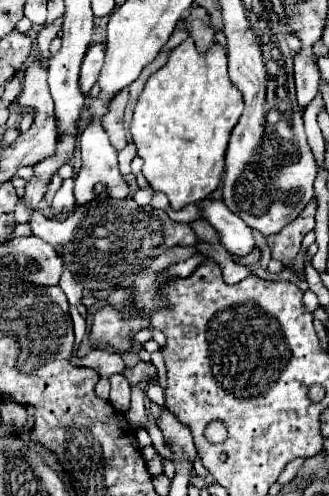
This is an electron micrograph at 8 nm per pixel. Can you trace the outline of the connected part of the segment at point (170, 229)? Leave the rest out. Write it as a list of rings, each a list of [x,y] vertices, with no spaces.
[[[105,199],[105,201],[91,201],[91,203],[85,203],[85,205],[79,205],[65,221],[53,221],[53,219],[46,218],[43,213],[35,211],[31,215],[31,231],[33,235],[41,237],[43,241],[47,241],[49,245],[55,247],[55,251],[61,255],[61,259],[67,263],[67,269],[73,273],[73,277],[77,279],[79,285],[83,285],[85,289],[89,289],[89,283],[93,279],[97,279],[97,291],[101,289],[115,289],[119,287],[131,273],[139,273],[143,271],[145,267],[149,267],[149,263],[161,255],[165,249],[173,247],[173,245],[195,245],[197,251],[209,259],[215,259],[221,269],[223,269],[223,275],[229,283],[239,283],[241,279],[253,275],[253,271],[249,269],[249,265],[243,265],[243,263],[237,263],[233,261],[233,257],[221,247],[221,245],[207,245],[207,243],[199,243],[193,229],[185,223],[175,223],[167,217],[167,213],[163,211],[157,211],[157,209],[151,209],[149,205],[145,207],[139,207],[133,199]]]

